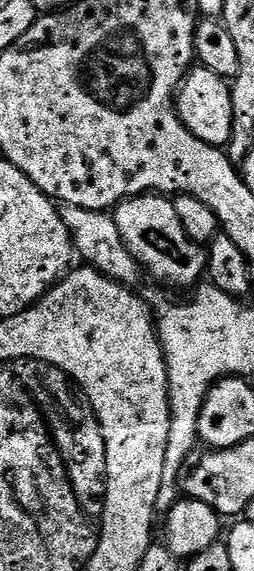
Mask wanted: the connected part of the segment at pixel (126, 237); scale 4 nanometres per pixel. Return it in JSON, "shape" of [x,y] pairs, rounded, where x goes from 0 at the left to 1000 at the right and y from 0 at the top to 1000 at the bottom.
{"shape":[[[587,336],[535,347],[496,347],[453,363],[449,380],[496,434],[512,434],[520,447],[594,485],[598,480],[614,485],[602,489],[618,496],[661,504],[756,504],[807,485],[819,462],[807,433],[732,413],[717,385],[701,385],[693,356],[673,345]]]}

